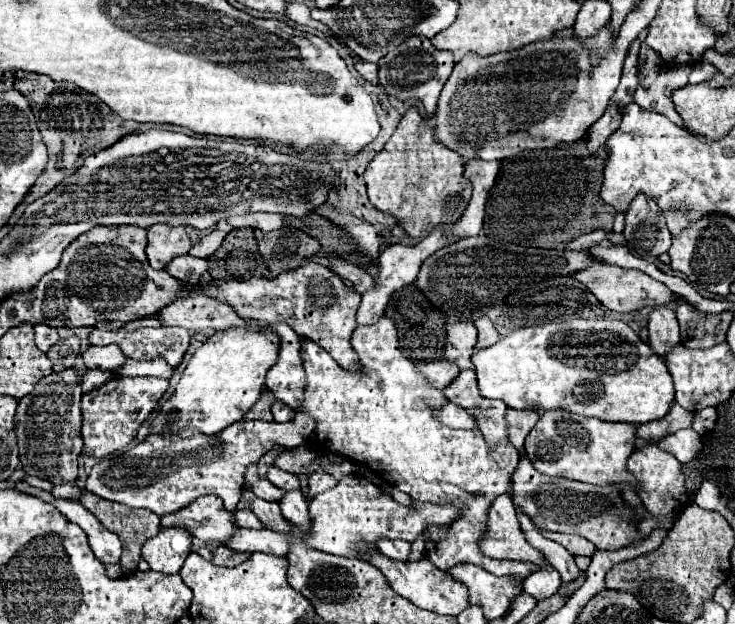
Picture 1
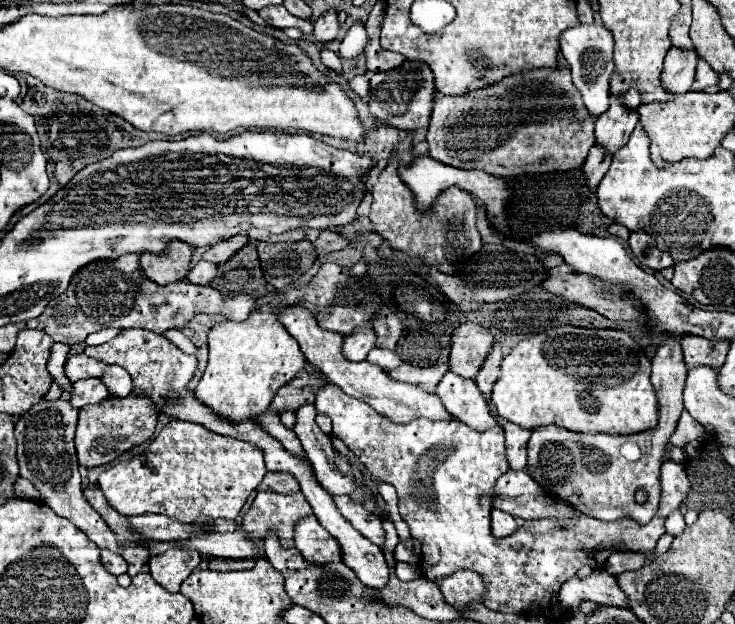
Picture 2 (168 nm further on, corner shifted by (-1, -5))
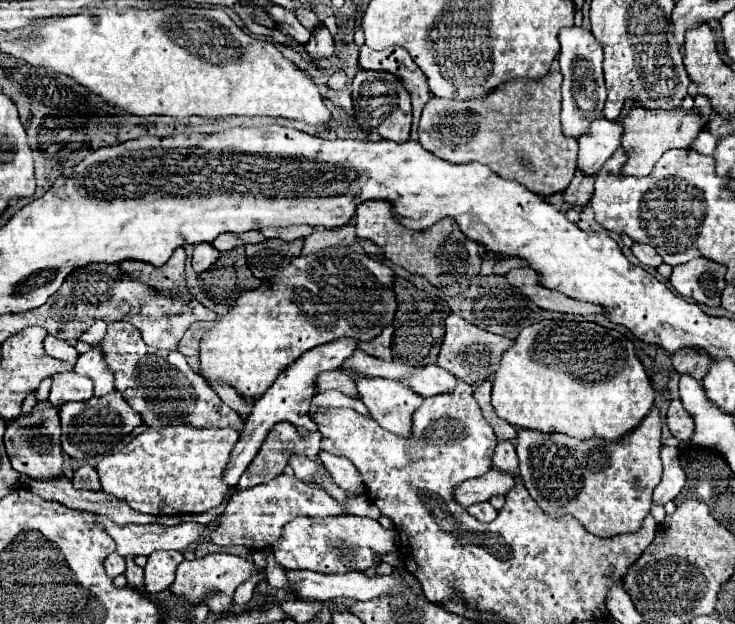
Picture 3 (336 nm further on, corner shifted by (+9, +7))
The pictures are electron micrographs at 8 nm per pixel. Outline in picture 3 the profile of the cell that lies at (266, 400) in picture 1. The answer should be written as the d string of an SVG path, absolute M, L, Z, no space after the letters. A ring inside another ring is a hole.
M331 370L331 372L319 374L319 378L317 378L317 390L325 392L325 390L333 390L333 388L339 390L339 392L343 392L345 396L359 398L359 392L357 392L357 386L355 386L353 378L347 376L345 372Z

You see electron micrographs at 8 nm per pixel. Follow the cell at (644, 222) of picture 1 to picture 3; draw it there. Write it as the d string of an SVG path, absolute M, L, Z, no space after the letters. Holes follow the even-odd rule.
M635 242L631 250L633 250L633 254L637 256L637 260L639 260L641 264L645 264L645 266L659 268L659 266L663 264L663 260L661 260L661 256L655 252L655 248L651 248L651 246L647 246L647 244Z

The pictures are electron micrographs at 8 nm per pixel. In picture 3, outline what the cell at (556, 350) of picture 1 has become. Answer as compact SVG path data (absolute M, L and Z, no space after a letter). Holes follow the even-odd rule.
M541 320L523 328L513 348L501 358L499 372L493 378L491 398L497 416L515 428L529 428L543 434L559 432L577 440L603 438L617 442L635 430L651 412L655 390L643 364L635 356L633 344L617 330L593 322Z

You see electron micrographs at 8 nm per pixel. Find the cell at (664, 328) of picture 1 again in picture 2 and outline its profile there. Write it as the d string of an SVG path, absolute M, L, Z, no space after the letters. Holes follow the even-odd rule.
M667 336L659 346L657 352L651 360L653 368L651 368L651 382L659 394L659 424L653 430L647 432L637 432L637 434L627 434L627 436L611 436L611 434L583 434L583 432L567 432L565 428L559 426L543 426L533 430L529 444L527 444L527 452L529 452L529 462L527 462L527 472L543 486L545 492L553 492L557 494L561 500L573 504L575 508L579 508L579 512L593 516L597 520L619 520L623 516L629 516L633 520L637 520L639 524L645 524L653 518L653 514L657 512L659 506L659 468L665 460L665 446L669 436L673 434L677 420L683 412L683 384L687 378L687 366L683 364L683 354L681 354L681 344L679 338L675 336ZM629 448L637 448L637 454L629 452ZM637 490L645 490L647 492L647 502L645 504L635 504L635 492Z

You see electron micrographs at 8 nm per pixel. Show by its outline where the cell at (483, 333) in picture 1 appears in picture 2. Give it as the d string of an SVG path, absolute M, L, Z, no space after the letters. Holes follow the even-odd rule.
M495 342L493 348L491 348L491 352L487 354L487 360L483 362L483 368L475 376L475 382L477 382L479 390L485 394L487 400L491 400L491 386L493 386L493 382L499 376L499 364L501 364L501 360L503 360L503 350L501 350L501 344Z

